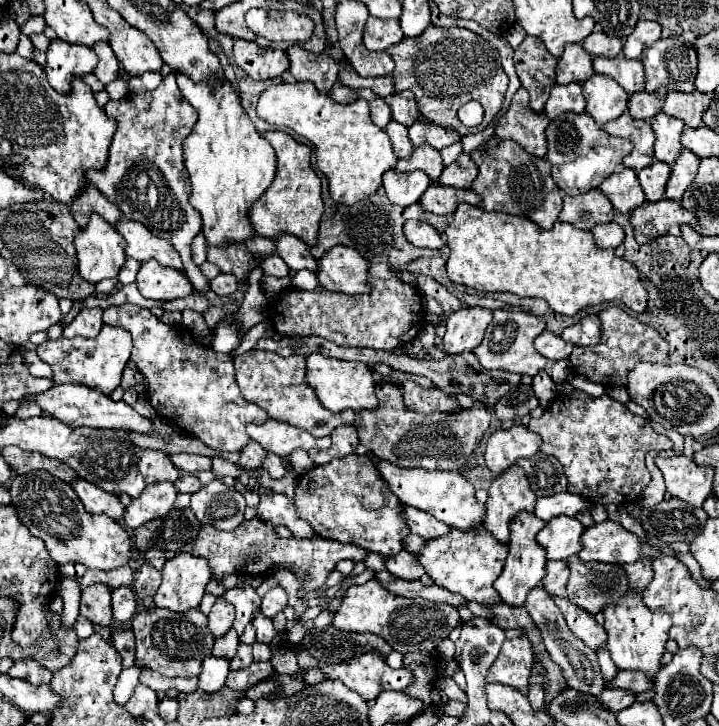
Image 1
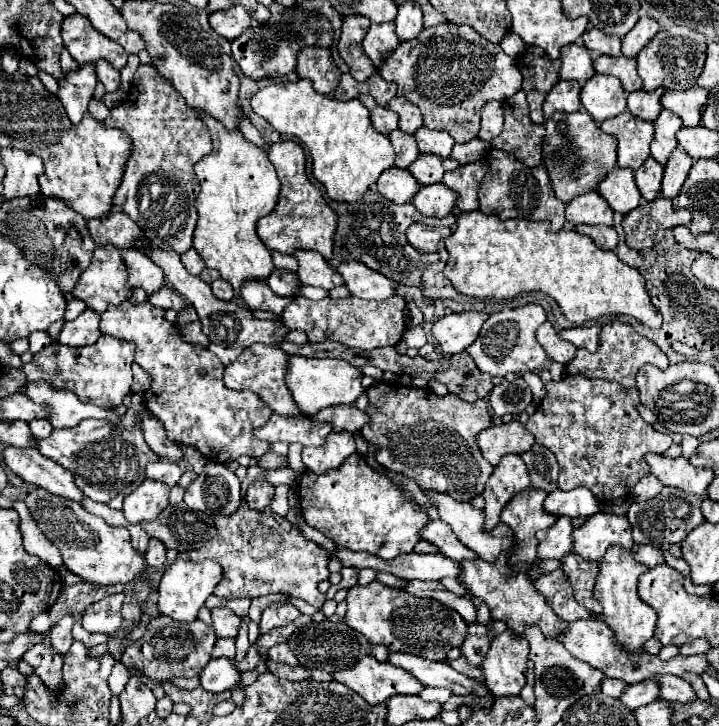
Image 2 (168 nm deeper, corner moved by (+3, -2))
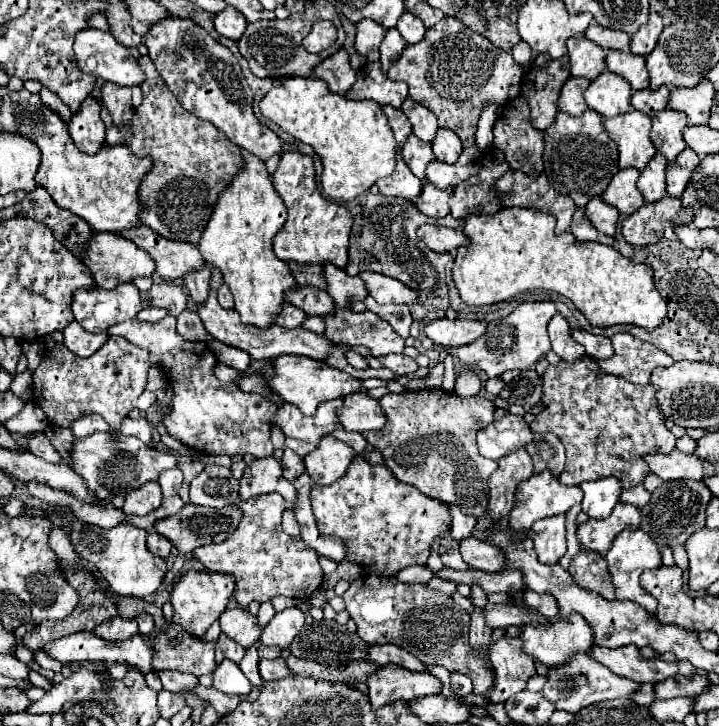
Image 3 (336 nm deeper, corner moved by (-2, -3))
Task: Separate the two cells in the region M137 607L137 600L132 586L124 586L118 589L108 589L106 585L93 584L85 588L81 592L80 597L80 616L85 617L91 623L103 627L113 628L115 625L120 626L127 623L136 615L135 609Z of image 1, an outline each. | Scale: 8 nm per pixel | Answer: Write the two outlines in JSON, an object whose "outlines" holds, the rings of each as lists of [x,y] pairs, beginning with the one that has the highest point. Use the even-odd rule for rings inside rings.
{"outlines":[[[[93,584],[81,592],[80,616],[103,627],[115,627],[112,612],[112,590],[106,585]]],[[[132,586],[112,589],[112,612],[115,625],[127,623],[136,615],[137,600]]]]}

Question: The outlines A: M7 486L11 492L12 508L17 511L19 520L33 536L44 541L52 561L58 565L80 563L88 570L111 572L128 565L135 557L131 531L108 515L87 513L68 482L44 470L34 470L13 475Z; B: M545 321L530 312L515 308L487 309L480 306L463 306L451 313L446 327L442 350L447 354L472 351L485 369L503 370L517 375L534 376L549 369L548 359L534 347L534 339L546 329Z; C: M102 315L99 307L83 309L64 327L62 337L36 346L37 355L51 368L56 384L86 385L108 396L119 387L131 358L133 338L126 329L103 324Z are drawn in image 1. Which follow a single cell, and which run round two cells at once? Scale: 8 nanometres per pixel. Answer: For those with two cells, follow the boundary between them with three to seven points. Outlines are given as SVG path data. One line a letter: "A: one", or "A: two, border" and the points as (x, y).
A: one
B: two, border (492, 311), (491, 320), (484, 330), (482, 339), (471, 350)
C: two, border (104, 324), (98, 334), (93, 337), (62, 337)

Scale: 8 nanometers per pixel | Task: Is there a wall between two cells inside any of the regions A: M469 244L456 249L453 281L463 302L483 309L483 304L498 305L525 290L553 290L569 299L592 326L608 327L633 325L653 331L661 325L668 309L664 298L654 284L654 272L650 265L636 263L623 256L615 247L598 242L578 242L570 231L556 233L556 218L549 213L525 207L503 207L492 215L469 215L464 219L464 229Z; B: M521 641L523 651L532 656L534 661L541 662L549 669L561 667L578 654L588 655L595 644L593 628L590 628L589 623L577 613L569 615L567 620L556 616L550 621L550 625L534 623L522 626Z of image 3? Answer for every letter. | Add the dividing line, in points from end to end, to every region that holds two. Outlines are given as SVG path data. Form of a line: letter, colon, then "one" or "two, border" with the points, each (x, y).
A: one
B: one

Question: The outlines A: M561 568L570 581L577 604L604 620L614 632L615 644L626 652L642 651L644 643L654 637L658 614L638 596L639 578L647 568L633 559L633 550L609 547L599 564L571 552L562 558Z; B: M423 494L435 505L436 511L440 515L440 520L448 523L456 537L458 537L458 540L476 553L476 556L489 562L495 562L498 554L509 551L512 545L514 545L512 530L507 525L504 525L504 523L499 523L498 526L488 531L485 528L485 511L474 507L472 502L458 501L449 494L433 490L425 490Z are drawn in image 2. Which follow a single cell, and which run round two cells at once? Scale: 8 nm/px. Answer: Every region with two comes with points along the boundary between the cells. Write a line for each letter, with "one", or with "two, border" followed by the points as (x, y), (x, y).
A: two, border (599, 564), (592, 595), (602, 608), (600, 616)
B: one

